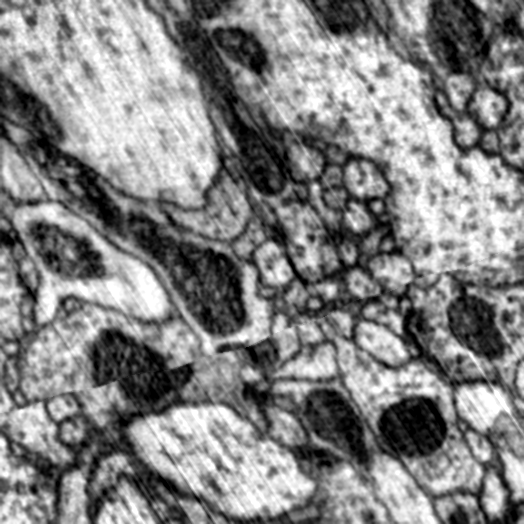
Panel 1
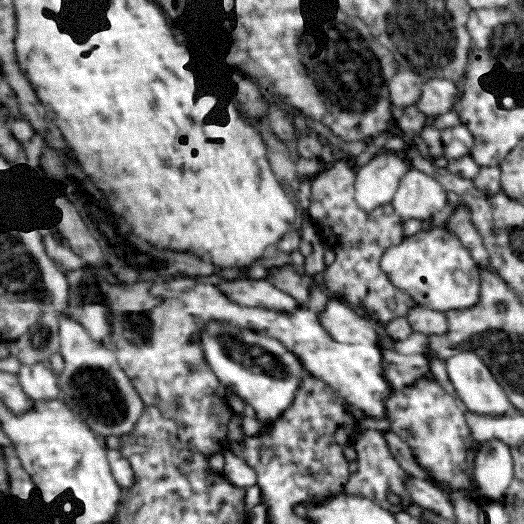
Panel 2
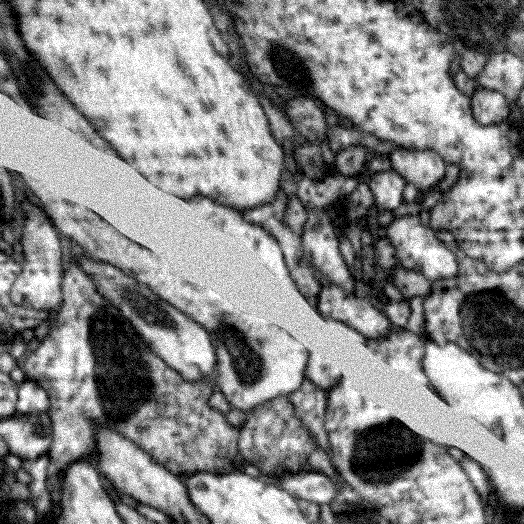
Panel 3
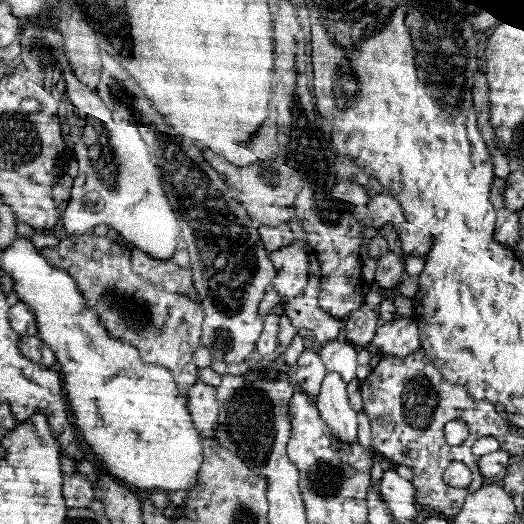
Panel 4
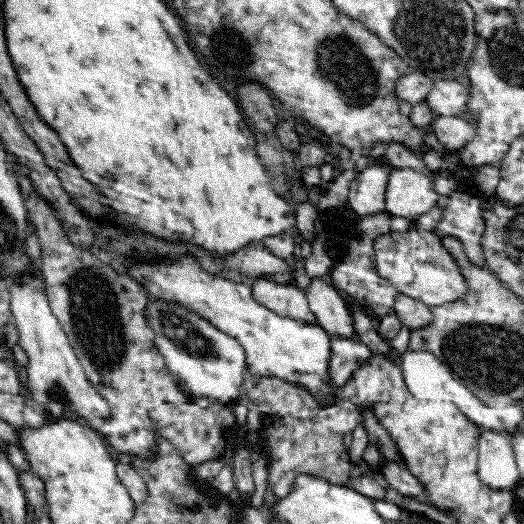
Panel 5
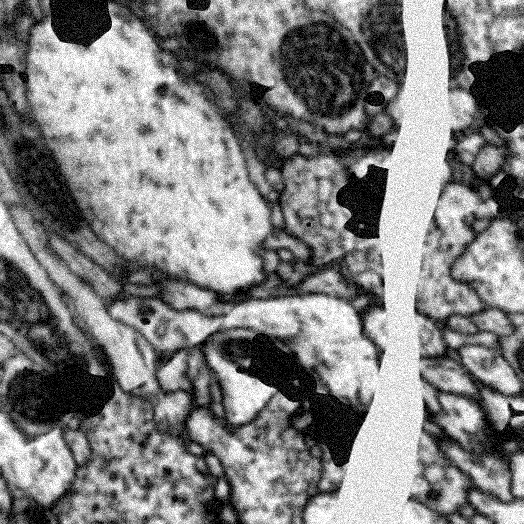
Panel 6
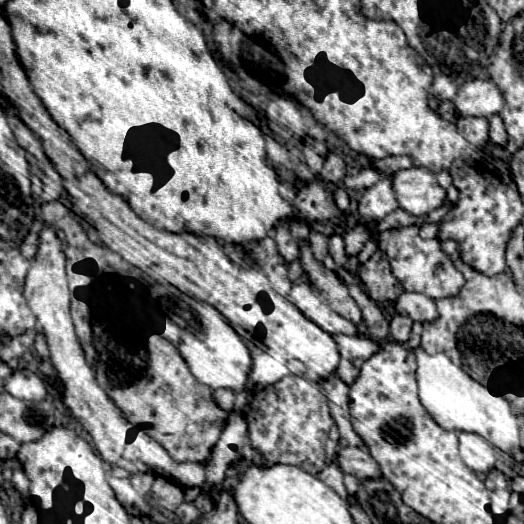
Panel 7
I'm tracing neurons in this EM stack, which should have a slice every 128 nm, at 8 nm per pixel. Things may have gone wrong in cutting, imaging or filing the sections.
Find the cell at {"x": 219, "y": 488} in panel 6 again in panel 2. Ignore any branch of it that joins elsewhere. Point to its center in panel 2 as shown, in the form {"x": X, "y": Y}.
{"x": 254, "y": 494}

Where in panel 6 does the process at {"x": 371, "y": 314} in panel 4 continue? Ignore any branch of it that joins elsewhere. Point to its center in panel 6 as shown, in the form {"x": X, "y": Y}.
{"x": 496, "y": 321}

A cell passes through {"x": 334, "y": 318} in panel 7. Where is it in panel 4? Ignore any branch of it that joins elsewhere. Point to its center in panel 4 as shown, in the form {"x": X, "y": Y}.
{"x": 334, "y": 406}

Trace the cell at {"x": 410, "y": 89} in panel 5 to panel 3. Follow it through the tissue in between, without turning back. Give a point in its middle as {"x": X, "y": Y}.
{"x": 473, "y": 63}

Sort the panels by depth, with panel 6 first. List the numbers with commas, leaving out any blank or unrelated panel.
6, 2, 5, 7, 3, 1, 4

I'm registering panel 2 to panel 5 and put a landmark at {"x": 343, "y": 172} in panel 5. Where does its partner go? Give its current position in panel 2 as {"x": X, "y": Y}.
{"x": 342, "y": 173}

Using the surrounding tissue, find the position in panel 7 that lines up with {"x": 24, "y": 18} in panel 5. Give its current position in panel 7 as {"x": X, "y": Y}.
{"x": 43, "y": 19}

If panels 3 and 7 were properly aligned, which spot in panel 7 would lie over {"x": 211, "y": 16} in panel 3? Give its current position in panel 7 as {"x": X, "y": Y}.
{"x": 197, "y": 38}

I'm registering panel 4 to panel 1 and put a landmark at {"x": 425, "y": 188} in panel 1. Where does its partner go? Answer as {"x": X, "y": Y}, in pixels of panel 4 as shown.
{"x": 467, "y": 274}

